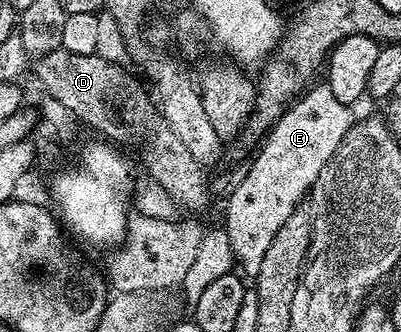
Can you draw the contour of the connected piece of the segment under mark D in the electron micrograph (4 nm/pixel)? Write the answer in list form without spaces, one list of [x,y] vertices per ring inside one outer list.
[[[63,49],[51,51],[35,60],[34,71],[36,67],[36,75],[40,78],[41,85],[45,87],[44,91],[47,96],[66,105],[67,109],[73,111],[81,124],[89,123],[90,126],[104,134],[101,136],[112,141],[121,139],[126,143],[130,139],[144,139],[144,147],[148,150],[144,155],[144,163],[148,166],[147,178],[156,182],[162,189],[166,189],[166,193],[174,200],[181,212],[198,213],[194,211],[206,210],[208,207],[209,172],[201,167],[198,161],[194,161],[194,157],[190,157],[190,149],[186,149],[186,145],[182,145],[182,140],[178,138],[176,130],[164,120],[149,88],[143,82],[140,84],[126,68],[119,67],[118,64],[111,63],[110,60],[103,59],[102,56],[103,54],[100,53],[94,55],[70,53]]]

